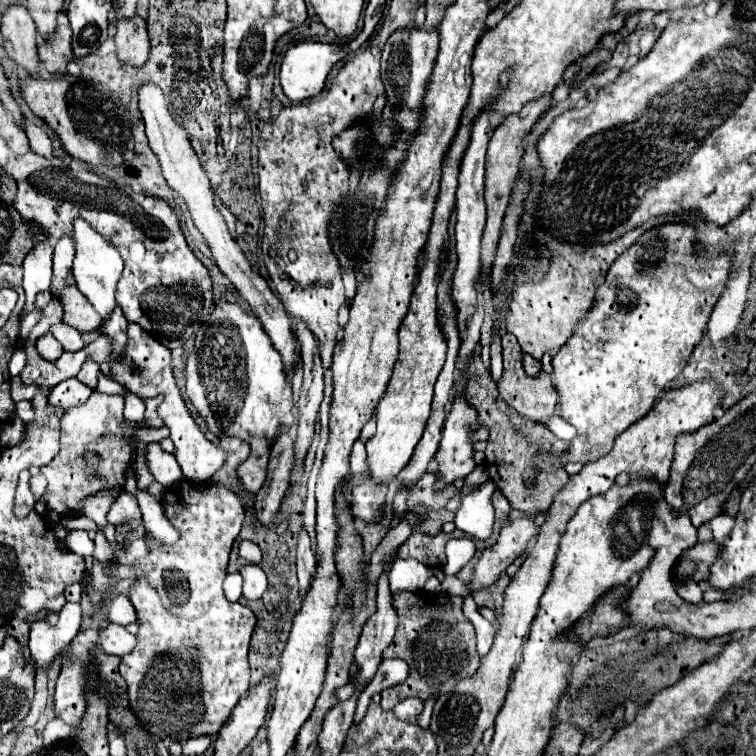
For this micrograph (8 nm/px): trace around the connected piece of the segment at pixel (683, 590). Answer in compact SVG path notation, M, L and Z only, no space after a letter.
M693 579L686 580L686 583L680 583L680 585L676 585L676 589L678 589L678 595L682 595L682 599L686 599L688 603L704 603L704 599L702 599L702 586L698 585L698 583L694 583Z

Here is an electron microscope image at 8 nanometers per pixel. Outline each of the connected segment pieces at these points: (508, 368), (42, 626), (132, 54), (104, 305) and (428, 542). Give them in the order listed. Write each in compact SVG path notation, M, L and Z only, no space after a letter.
M506 333L502 337L502 355L504 355L504 375L502 379L498 381L498 391L500 391L500 397L512 407L516 409L516 413L520 413L522 417L528 417L528 419L534 419L534 421L544 421L546 417L550 417L556 409L556 393L550 385L550 381L546 381L548 385L542 383L542 375L538 377L528 377L522 369L522 349L516 341L516 337L512 337L510 333Z
M66 603L60 611L60 621L56 625L48 625L42 619L30 623L28 647L36 669L48 669L54 663L54 659L70 645L70 641L76 637L80 629L80 619L80 603Z
M140 15L124 17L116 25L116 55L122 63L140 67L148 59L148 33L146 33L146 21Z
M84 219L74 221L74 247L76 255L72 275L76 279L76 285L82 291L82 295L88 297L88 301L94 305L94 309L102 315L102 319L106 319L108 313L116 307L114 293L122 275L122 257L118 249L108 245L108 241L104 241L104 237L100 237L100 233L96 233L96 229L92 229Z
M440 531L438 535L422 535L422 533L412 533L410 539L400 547L398 557L416 557L424 565L430 567L442 567L446 563L446 553L444 545L448 543L450 535Z

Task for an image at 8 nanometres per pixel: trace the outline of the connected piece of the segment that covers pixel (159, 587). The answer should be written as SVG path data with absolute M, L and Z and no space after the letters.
M180 481L166 489L164 507L168 519L178 527L182 537L172 547L146 537L150 557L132 564L137 580L146 579L148 585L158 593L158 601L150 601L144 589L132 591L130 601L136 607L140 629L136 633L138 643L134 651L124 655L120 661L120 675L128 685L128 699L138 721L160 739L186 743L192 737L216 735L230 717L230 711L242 693L248 691L248 643L256 617L250 607L230 603L222 591L228 555L244 521L244 507L240 499L230 489L220 485L204 487L192 481Z

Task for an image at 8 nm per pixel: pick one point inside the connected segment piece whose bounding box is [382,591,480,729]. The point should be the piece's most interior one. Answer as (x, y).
(439, 646)

